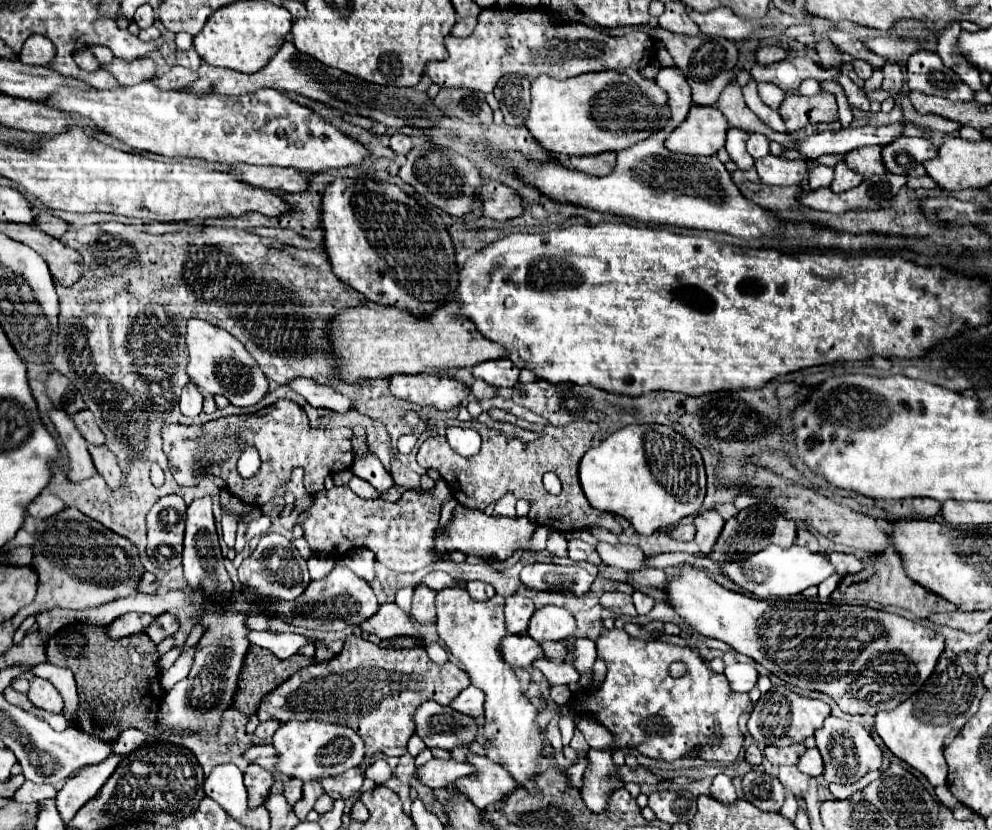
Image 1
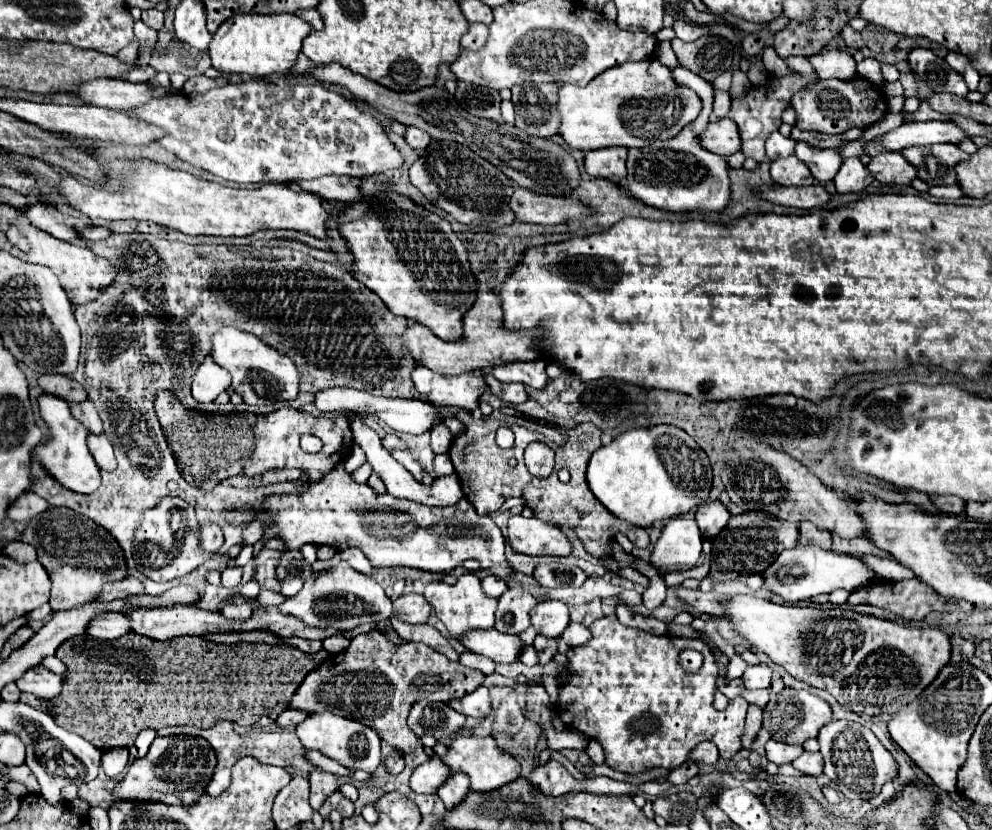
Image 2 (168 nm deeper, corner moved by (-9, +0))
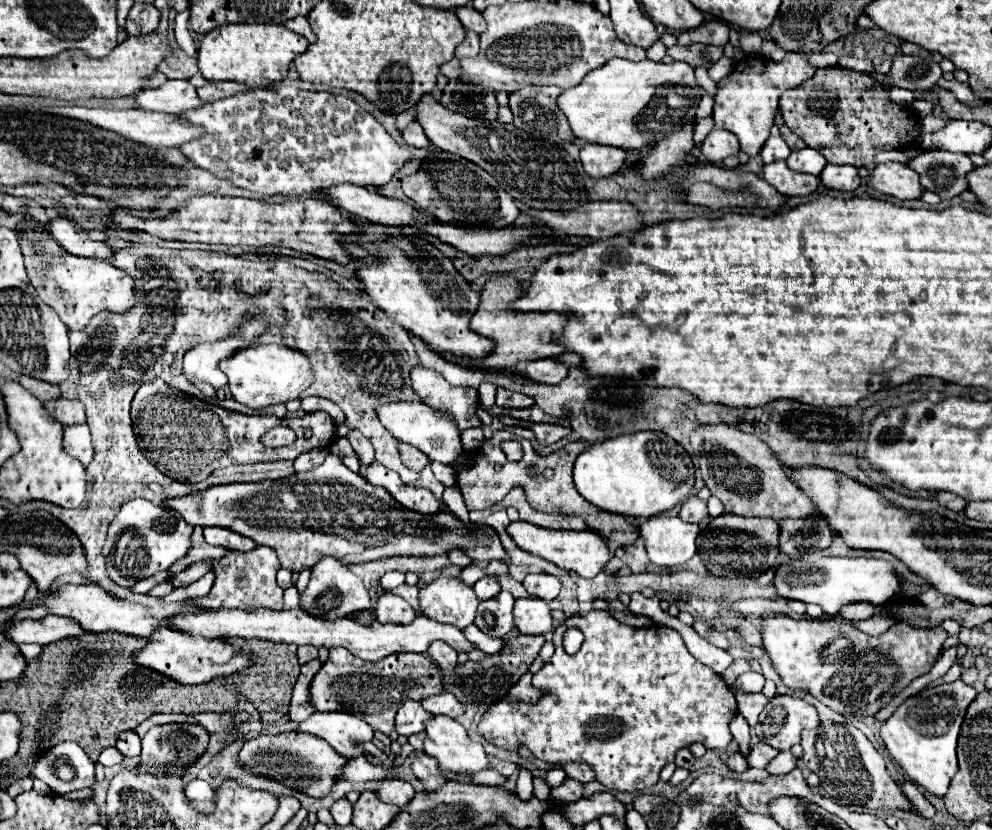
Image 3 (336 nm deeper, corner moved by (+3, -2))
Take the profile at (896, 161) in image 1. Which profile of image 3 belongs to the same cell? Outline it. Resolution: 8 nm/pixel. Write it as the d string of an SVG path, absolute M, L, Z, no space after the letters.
M944 150L920 152L908 166L918 172L920 184L926 190L936 192L942 200L956 198L966 192L966 176L976 168L966 154L952 154Z

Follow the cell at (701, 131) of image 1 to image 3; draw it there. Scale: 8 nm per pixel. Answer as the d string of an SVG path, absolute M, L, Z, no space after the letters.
M716 128L706 136L700 148L700 154L712 164L720 164L726 156L736 156L738 152L740 152L738 138L728 130L716 130Z

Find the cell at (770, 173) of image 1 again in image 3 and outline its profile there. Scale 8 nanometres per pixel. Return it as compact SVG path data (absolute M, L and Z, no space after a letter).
M784 160L766 164L762 178L784 196L808 196L808 194L816 192L818 184L820 184L818 176L794 172L786 166Z

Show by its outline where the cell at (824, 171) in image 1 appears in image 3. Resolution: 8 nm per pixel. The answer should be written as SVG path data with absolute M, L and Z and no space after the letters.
M802 148L802 150L796 150L790 154L790 158L786 160L788 166L794 170L794 172L806 172L806 174L820 174L826 166L826 160L824 156L818 152L818 150L812 150L812 148Z

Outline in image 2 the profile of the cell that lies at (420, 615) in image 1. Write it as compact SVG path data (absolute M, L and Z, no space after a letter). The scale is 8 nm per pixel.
M402 594L394 600L394 616L410 624L424 624L432 612L432 604L420 594Z

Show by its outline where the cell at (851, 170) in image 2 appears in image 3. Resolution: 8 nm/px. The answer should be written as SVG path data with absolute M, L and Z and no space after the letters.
M826 164L826 168L820 174L820 180L826 188L850 192L860 186L858 168L854 166L840 166L840 164Z

